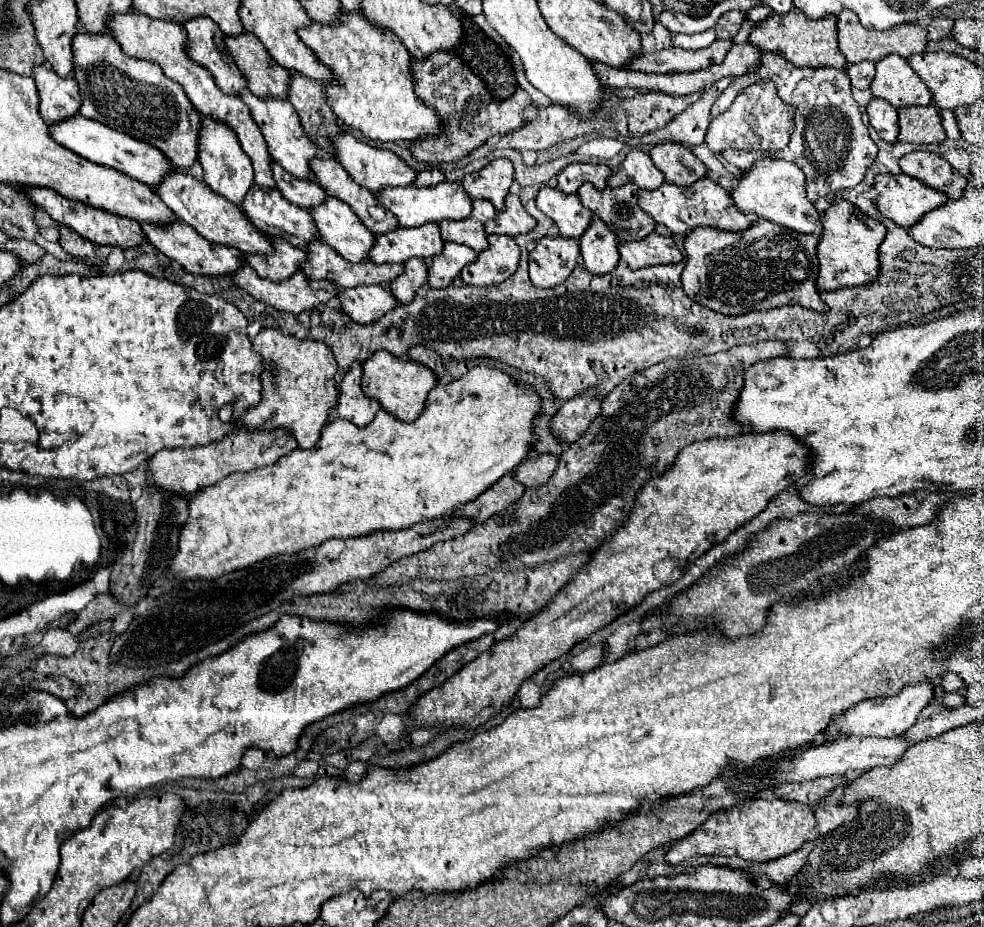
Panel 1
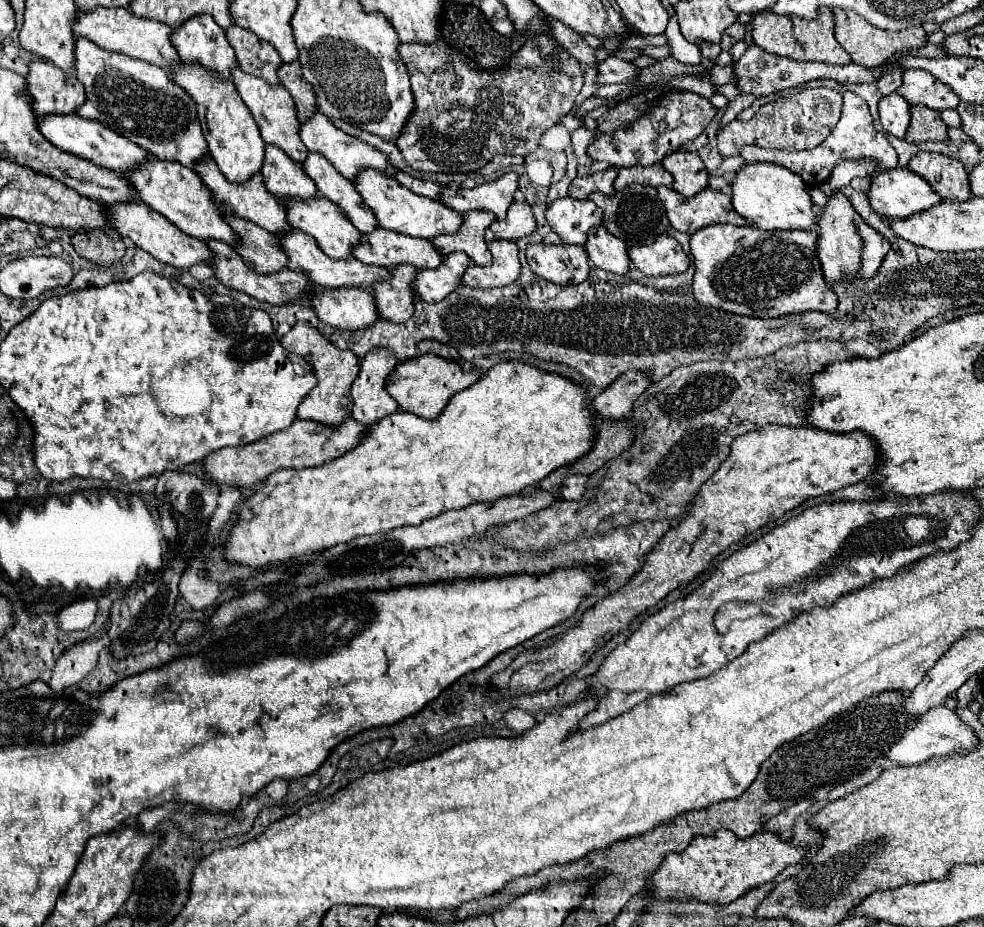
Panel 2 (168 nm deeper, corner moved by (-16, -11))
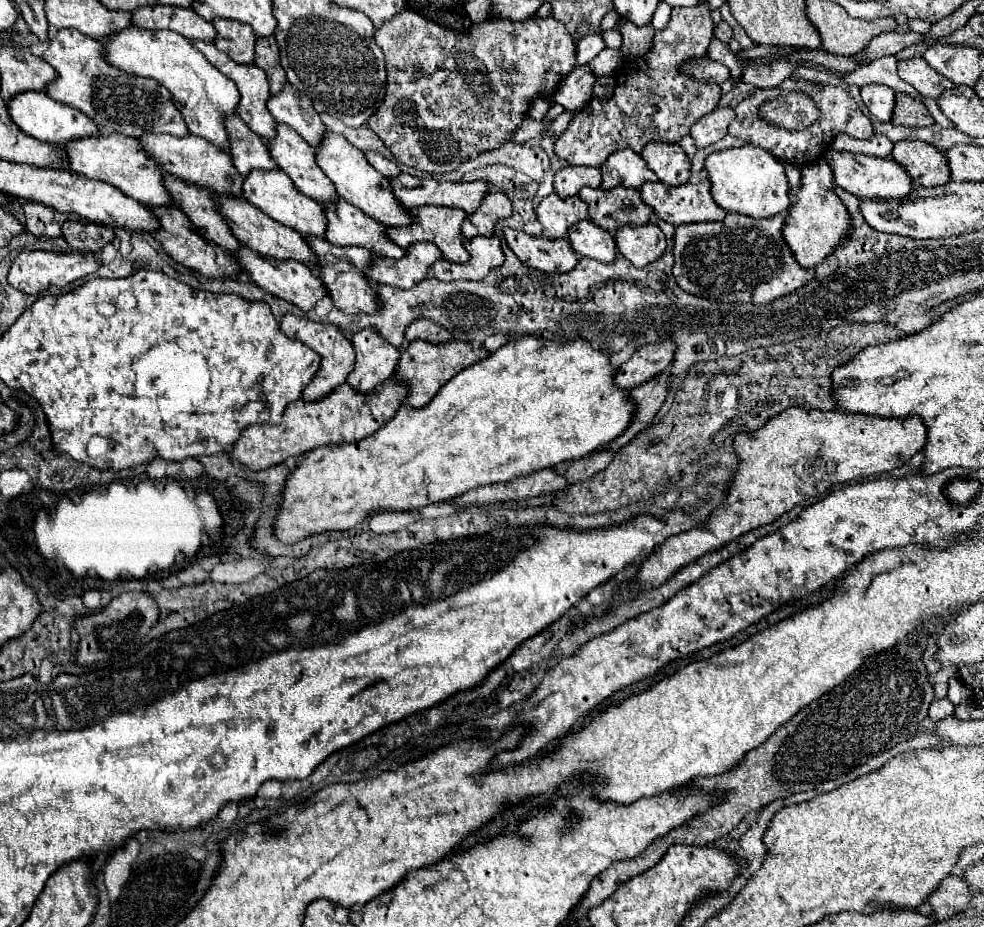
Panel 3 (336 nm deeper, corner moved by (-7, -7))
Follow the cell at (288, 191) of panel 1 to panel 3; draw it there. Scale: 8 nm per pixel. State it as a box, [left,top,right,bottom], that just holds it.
[227,115,279,177]

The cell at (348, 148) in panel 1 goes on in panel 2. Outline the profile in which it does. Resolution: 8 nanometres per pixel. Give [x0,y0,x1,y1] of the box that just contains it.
[300,111,388,181]

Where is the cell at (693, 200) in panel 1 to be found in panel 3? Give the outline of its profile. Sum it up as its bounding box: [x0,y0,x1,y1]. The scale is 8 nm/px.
[641,181,727,227]

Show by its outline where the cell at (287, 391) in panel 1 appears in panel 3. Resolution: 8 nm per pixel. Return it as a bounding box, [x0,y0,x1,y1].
[281,315,355,403]

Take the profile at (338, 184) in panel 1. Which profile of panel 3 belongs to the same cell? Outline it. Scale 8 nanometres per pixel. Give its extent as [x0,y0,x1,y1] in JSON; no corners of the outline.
[269,125,339,205]

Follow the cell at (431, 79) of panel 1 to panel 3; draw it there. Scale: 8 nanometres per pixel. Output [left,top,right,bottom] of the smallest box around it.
[369,9,575,173]

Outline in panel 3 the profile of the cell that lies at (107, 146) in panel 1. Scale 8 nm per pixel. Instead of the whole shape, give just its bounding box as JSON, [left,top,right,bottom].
[9,91,99,145]

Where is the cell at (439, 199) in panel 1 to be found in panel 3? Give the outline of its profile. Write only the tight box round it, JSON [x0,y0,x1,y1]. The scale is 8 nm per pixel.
[317,131,415,227]

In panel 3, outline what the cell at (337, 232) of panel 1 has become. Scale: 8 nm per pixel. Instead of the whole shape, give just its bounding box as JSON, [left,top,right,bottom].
[243,169,327,239]

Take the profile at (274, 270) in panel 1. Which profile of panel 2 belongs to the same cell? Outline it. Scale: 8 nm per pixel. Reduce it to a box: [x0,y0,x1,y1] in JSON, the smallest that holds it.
[224,215,286,275]

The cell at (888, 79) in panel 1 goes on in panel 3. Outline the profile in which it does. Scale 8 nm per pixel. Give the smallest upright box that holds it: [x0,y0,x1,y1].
[899,57,953,99]

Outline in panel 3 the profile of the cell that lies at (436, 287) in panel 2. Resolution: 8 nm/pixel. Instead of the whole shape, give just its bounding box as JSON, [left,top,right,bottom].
[367,243,443,289]

